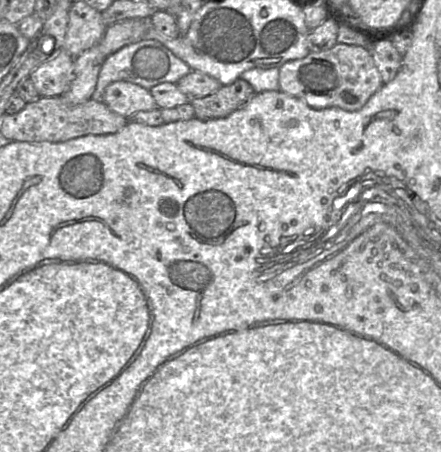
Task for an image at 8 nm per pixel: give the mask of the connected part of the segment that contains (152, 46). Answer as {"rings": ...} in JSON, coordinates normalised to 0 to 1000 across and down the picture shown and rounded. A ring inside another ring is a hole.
{"rings":[[[317,88],[283,100],[240,126],[224,157],[218,192],[206,217],[218,223],[234,223],[240,192],[263,179],[290,179],[340,201],[347,190],[372,181],[399,186],[433,157],[433,148],[420,135],[404,128],[365,93]]]}

